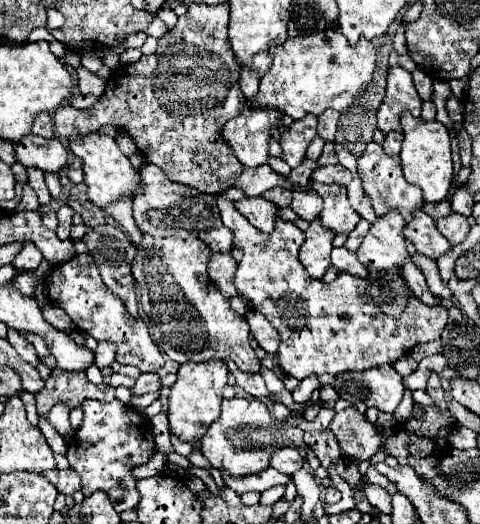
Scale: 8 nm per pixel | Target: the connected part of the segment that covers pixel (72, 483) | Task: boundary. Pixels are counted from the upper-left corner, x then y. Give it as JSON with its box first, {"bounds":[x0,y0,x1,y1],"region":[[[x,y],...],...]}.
{"bounds":[44,468,80,496],"region":[[[70,468],[68,470],[48,470],[44,472],[44,476],[48,478],[48,482],[52,482],[56,486],[58,492],[66,494],[66,496],[72,496],[78,488],[80,488],[80,476],[76,472],[72,472]]]}

